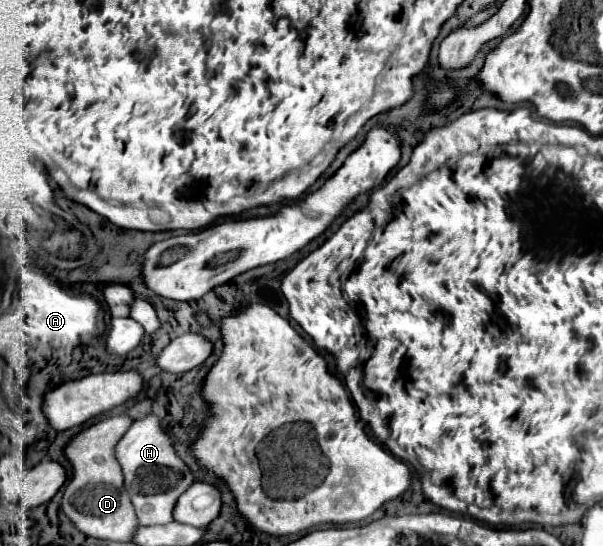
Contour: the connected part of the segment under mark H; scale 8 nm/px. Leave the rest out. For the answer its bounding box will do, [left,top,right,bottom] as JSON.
[115,414,195,526]

